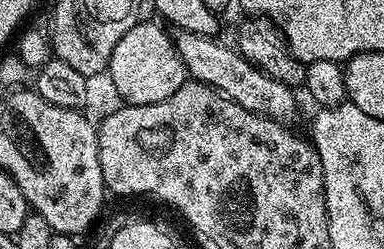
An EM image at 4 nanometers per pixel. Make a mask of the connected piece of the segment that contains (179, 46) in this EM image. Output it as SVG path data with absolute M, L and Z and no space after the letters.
M176 28L174 32L176 49L184 63L184 71L193 80L208 84L211 88L229 96L240 106L256 112L259 116L269 116L272 120L292 122L296 116L297 93L287 88L282 82L270 78L262 70L258 70L231 43L219 44L216 36L206 34L193 34L191 30Z

